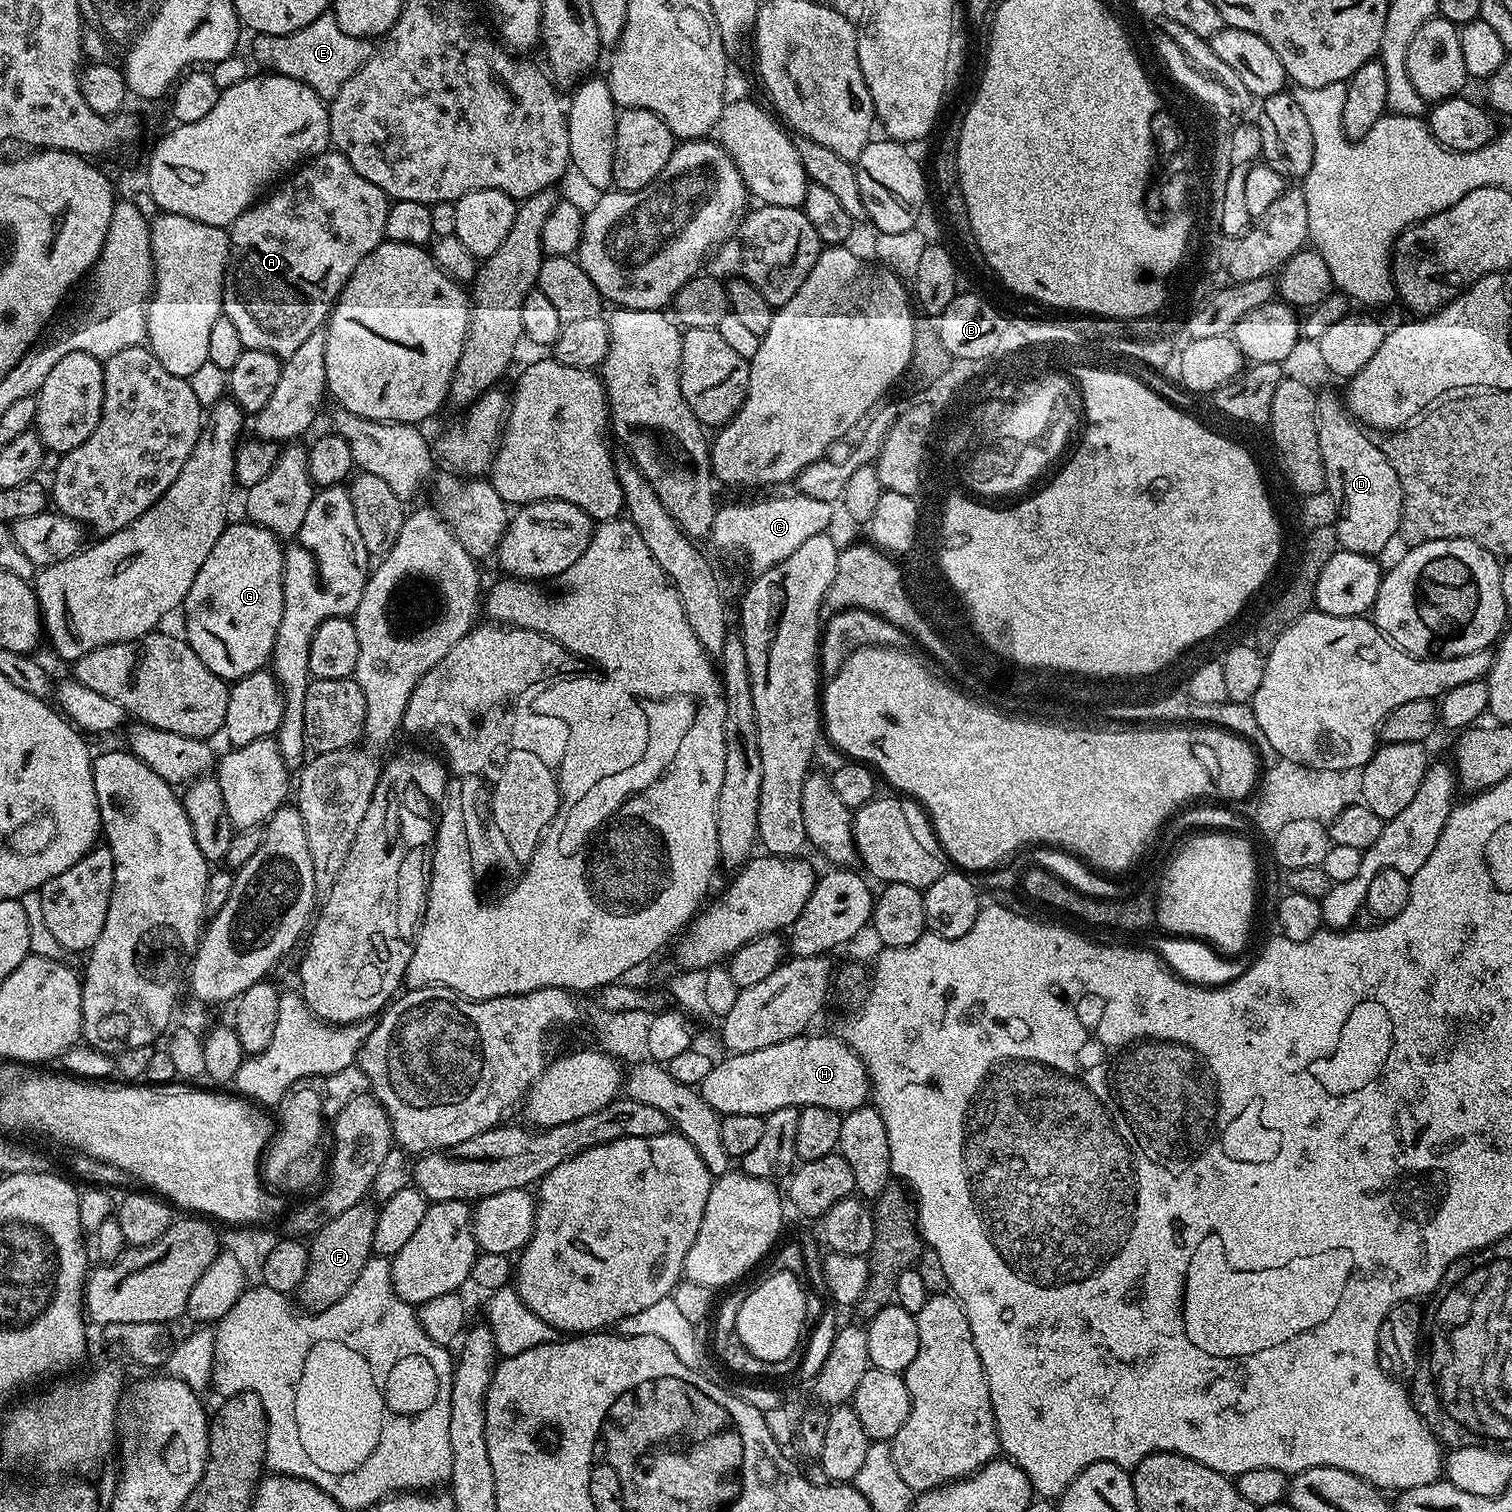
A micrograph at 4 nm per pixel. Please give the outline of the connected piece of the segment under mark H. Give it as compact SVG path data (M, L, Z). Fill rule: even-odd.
M801 1034L778 1042L776 1045L765 1046L750 1053L725 1055L725 1060L717 1059L712 1065L710 1074L698 1086L700 1097L721 1117L730 1114L754 1114L769 1116L774 1110L783 1108L805 1108L806 1106L826 1106L826 1110L834 1110L841 1114L853 1112L855 1108L863 1108L870 1100L868 1071L858 1054L839 1035L808 1036Z

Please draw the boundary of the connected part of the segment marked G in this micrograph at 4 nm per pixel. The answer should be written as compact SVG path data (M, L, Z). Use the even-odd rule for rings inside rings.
M243 523L225 527L182 605L182 612L188 615L183 632L188 645L211 672L229 682L259 672L271 661L284 605L285 549L281 537L257 524Z

